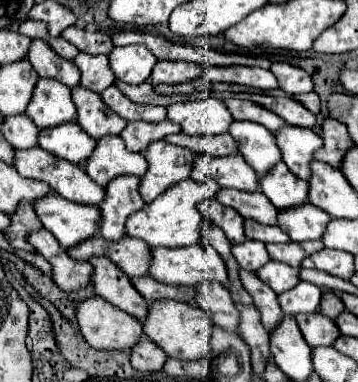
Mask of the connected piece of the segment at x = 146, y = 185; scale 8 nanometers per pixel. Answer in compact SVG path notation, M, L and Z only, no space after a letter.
M165 140L151 142L143 156L149 164L149 172L145 172L139 182L139 192L145 202L155 200L157 194L165 192L165 188L173 186L175 182L187 180L195 160L193 152L181 146L173 146Z

